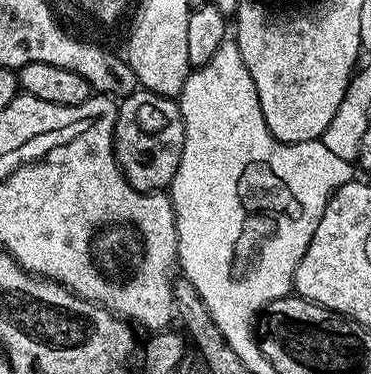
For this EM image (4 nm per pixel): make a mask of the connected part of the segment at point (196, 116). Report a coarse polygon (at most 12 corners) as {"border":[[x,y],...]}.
{"border":[[236,40],[183,83],[177,265],[238,351],[354,166]]}

